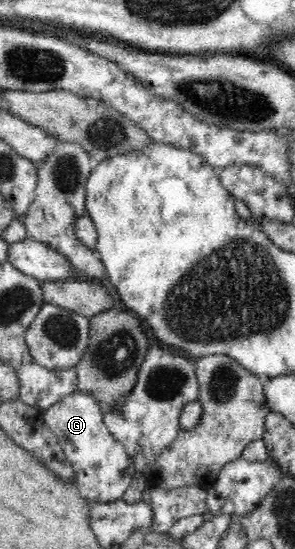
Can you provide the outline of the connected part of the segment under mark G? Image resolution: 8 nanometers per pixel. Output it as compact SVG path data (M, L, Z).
M74 392L41 412L46 428L55 434L68 463L75 470L75 483L80 496L87 502L112 502L122 498L131 481L127 473L128 452L106 425L106 413L95 395Z

